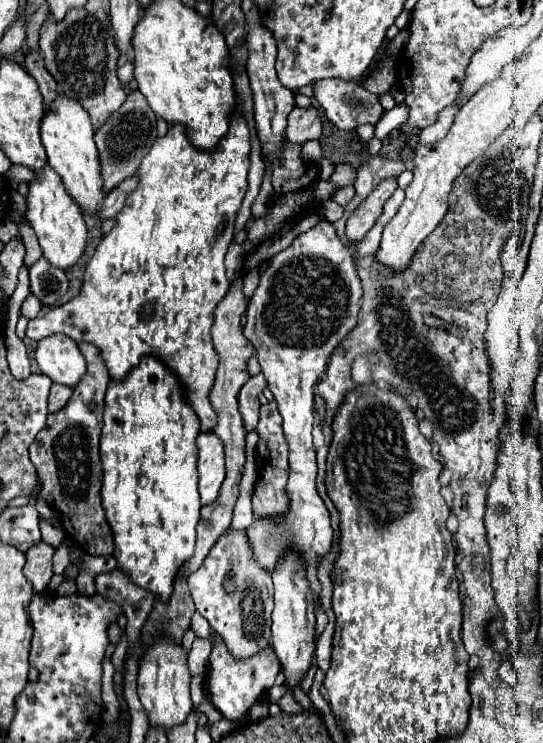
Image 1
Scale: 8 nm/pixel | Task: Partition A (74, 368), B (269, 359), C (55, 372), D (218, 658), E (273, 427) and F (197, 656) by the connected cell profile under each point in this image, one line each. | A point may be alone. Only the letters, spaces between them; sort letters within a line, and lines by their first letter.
A C
B
D
E
F

